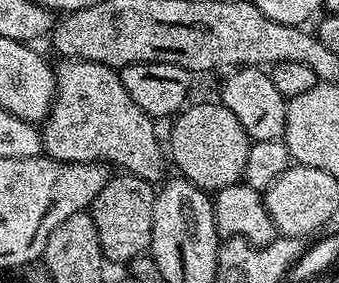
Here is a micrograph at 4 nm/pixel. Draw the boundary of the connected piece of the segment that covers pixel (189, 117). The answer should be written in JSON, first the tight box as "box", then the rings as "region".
{"box":[166,102,250,194],"region":[[[219,102],[185,107],[171,121],[172,133],[166,136],[166,148],[172,151],[172,160],[181,177],[197,184],[209,194],[215,194],[226,186],[241,183],[246,170],[246,154],[250,154],[250,138],[242,130],[242,122]]]}

